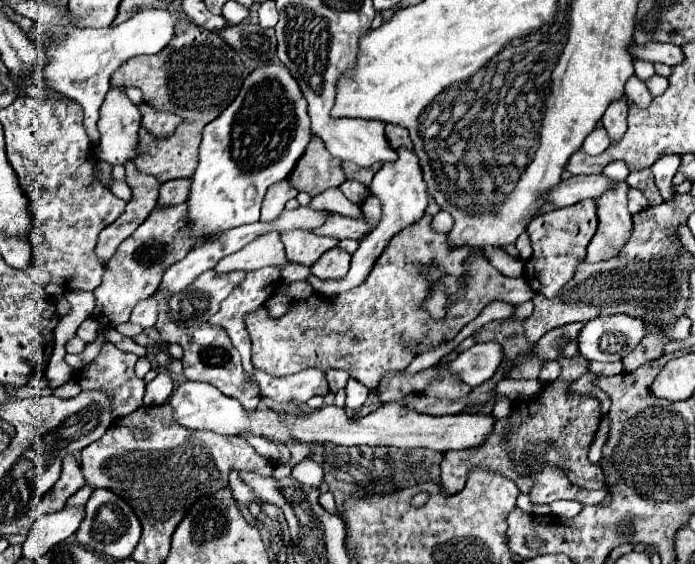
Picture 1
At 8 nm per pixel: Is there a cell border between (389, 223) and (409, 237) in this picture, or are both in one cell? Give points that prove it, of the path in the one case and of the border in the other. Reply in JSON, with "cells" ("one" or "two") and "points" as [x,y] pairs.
{"cells":"two","points":[[347,291],[359,286],[368,278],[376,260],[398,232],[401,232],[409,225],[415,224],[425,214]]}

